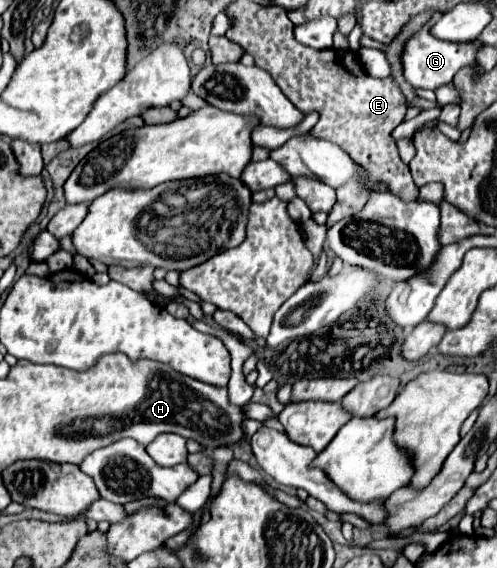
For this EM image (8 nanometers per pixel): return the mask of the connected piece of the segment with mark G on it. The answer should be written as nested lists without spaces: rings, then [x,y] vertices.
[[[426,29],[414,33],[402,51],[402,69],[404,69],[404,79],[412,85],[412,87],[422,87],[422,89],[432,89],[436,91],[438,87],[444,87],[452,81],[452,77],[456,75],[458,69],[462,69],[464,65],[472,65],[474,63],[474,55],[476,49],[480,47],[480,41],[472,41],[472,43],[450,43],[450,41],[440,41],[436,37],[432,37]]]

